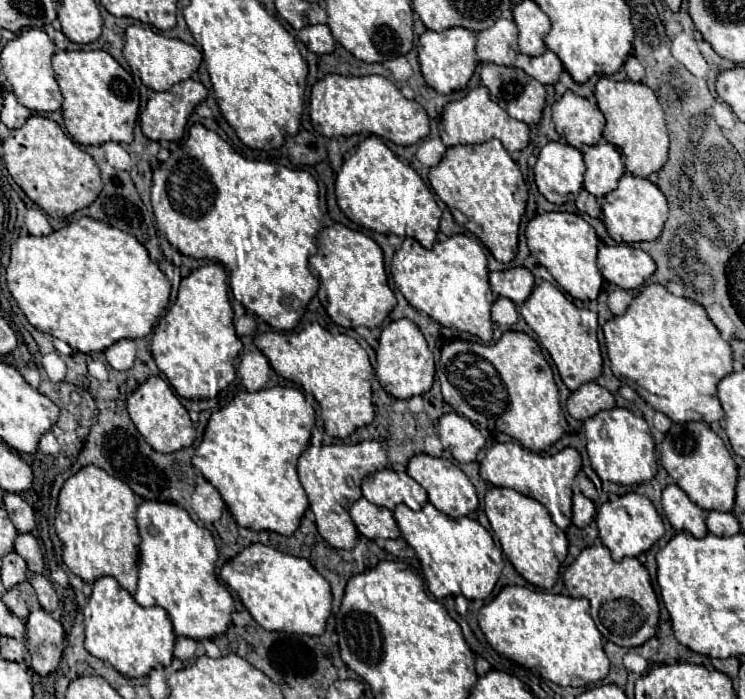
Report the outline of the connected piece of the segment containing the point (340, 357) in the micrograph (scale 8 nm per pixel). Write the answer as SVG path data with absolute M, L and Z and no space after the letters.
M318 323L306 325L302 331L278 333L268 331L254 337L254 345L268 357L278 375L312 393L322 409L324 429L328 435L344 439L354 429L372 423L372 391L370 381L374 377L372 365L360 343L348 335L332 335Z

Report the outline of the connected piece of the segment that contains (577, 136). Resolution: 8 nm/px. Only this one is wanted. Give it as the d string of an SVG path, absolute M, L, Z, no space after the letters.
M566 91L562 99L552 105L552 121L560 137L576 149L596 145L604 129L604 115L598 105L572 91Z

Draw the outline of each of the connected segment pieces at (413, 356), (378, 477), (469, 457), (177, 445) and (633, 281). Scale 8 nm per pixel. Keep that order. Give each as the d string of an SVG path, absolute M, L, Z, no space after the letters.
M410 319L392 321L386 329L382 329L376 349L376 377L380 385L396 399L410 399L414 395L424 395L434 381L434 359L432 351L418 325Z
M382 469L368 475L362 483L362 493L370 503L386 509L394 509L398 503L408 505L412 511L420 511L428 503L426 491L406 473Z
M446 413L440 417L438 439L458 463L476 461L478 451L484 447L484 437L480 431L458 413Z
M148 377L128 399L128 413L134 421L136 429L142 433L148 445L152 445L160 453L174 453L182 447L190 447L196 439L194 423L186 407L180 403L178 395L162 377Z
M600 245L598 269L606 281L622 289L636 289L656 271L656 263L648 253L630 245Z

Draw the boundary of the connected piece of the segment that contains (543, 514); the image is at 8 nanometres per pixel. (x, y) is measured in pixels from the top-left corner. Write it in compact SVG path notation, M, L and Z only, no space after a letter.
M490 487L484 497L484 511L492 525L492 531L500 539L502 551L514 569L532 585L540 589L550 589L556 579L562 561L568 553L568 539L566 533L556 527L550 519L546 507L536 499L530 499L514 489L508 487Z

